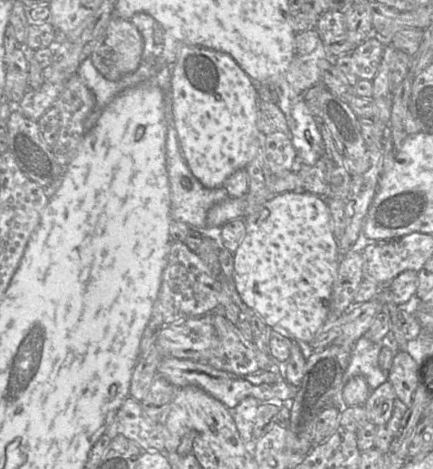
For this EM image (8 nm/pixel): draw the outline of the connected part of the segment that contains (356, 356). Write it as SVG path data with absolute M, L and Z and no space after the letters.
M390 331L381 342L372 342L363 335L353 346L348 367L343 375L343 386L354 376L363 376L371 391L388 380L388 373L379 366L379 353L382 347L398 352L397 341Z

